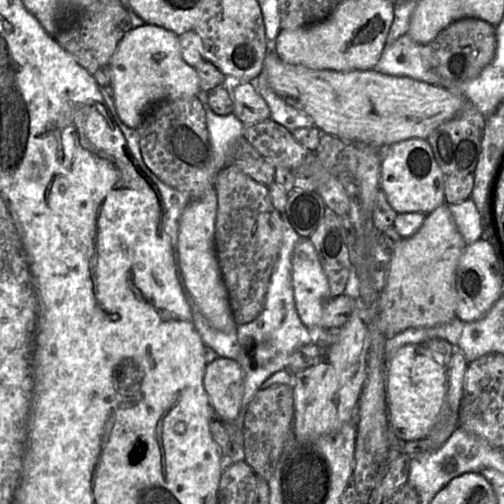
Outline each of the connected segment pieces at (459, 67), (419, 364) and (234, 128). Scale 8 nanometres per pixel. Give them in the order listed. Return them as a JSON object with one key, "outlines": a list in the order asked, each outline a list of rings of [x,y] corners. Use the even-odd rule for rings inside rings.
{"outlines":[[[[463,18],[443,29],[429,44],[431,69],[444,83],[463,83],[480,75],[496,52],[495,27],[475,18]]],[[[405,345],[386,360],[387,418],[395,436],[404,442],[426,438],[441,411],[447,388],[447,367],[436,361],[424,345]]],[[[199,90],[198,100],[201,102],[205,114],[209,133],[209,140],[217,170],[230,165],[229,149],[233,142],[243,137],[245,125],[232,112],[228,115],[215,114],[208,104],[208,92]]]]}

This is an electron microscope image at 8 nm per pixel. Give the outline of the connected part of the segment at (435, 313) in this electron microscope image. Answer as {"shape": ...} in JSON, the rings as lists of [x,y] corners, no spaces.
{"shape":[[[446,203],[426,215],[415,235],[401,239],[391,251],[386,285],[378,300],[376,320],[387,337],[409,328],[438,326],[456,318],[456,269],[466,247]]]}

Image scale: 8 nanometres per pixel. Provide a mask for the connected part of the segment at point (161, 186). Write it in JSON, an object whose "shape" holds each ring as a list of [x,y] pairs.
{"shape":[[[141,149],[137,151],[137,155],[134,155],[134,159],[137,161],[143,172],[152,180],[157,186],[166,212],[166,231],[171,239],[171,245],[173,250],[173,256],[176,257],[177,241],[179,233],[179,224],[181,215],[189,202],[189,197],[183,192],[170,187],[163,183],[145,164]]]}

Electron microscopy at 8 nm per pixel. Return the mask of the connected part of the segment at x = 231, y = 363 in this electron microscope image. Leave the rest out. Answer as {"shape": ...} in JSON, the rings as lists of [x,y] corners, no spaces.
{"shape":[[[217,357],[207,364],[204,387],[212,410],[223,421],[235,422],[244,392],[243,371],[237,360]]]}

